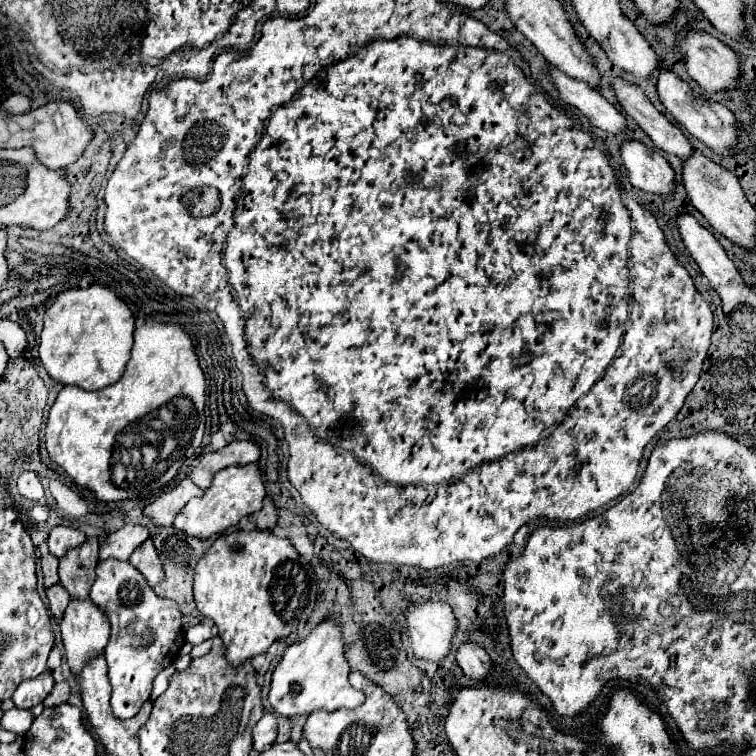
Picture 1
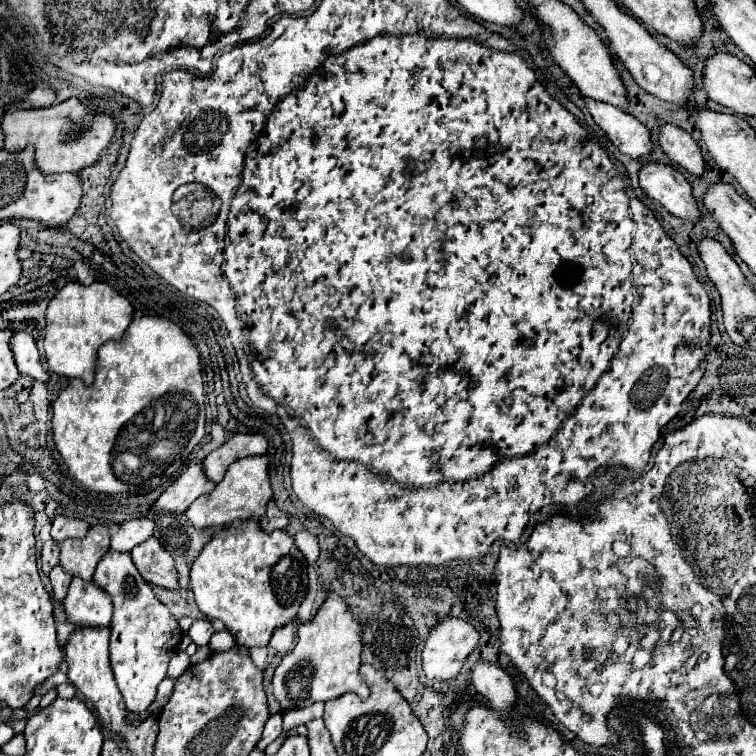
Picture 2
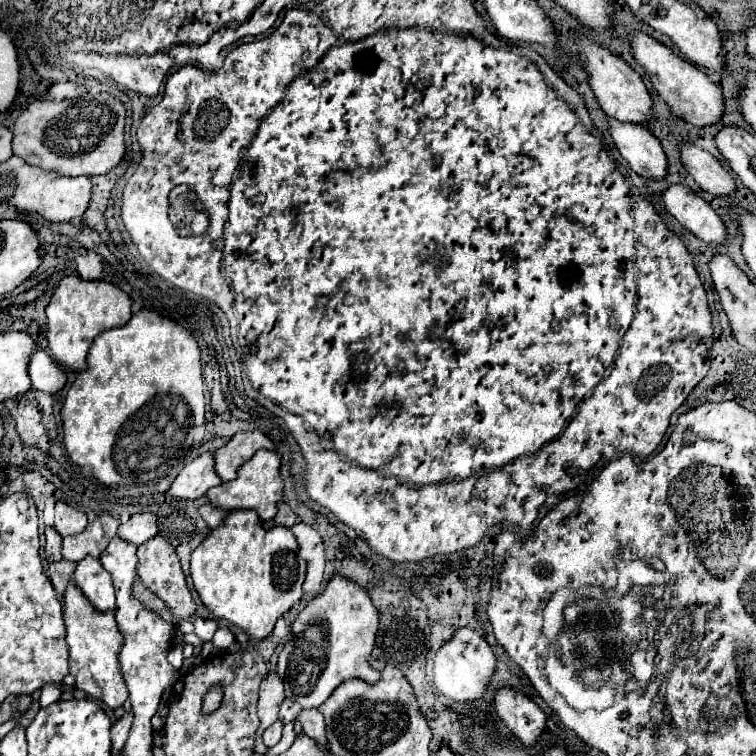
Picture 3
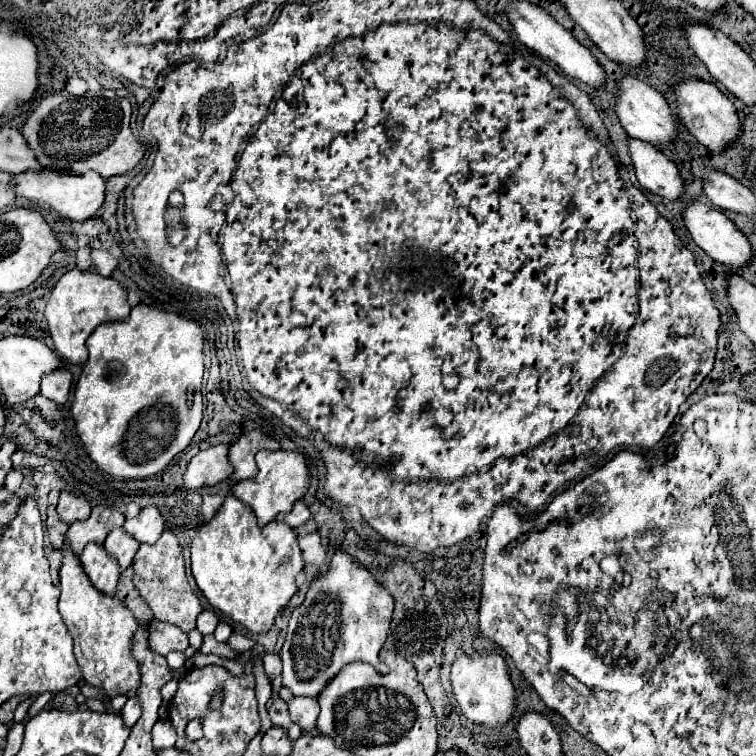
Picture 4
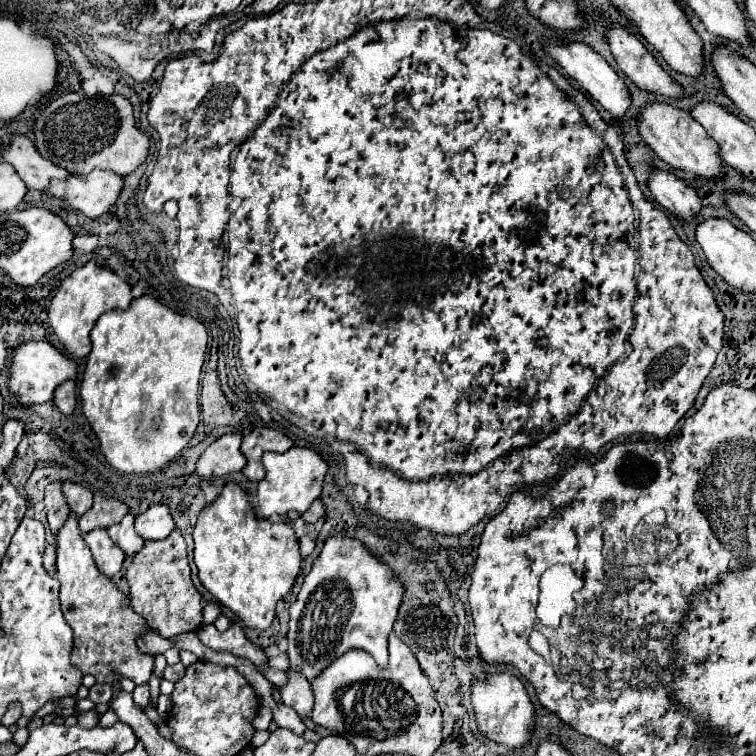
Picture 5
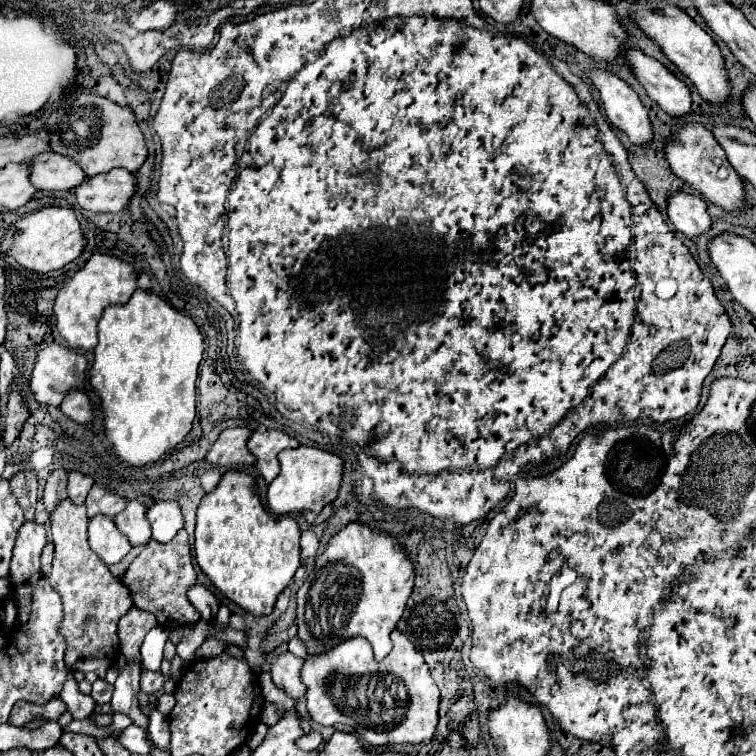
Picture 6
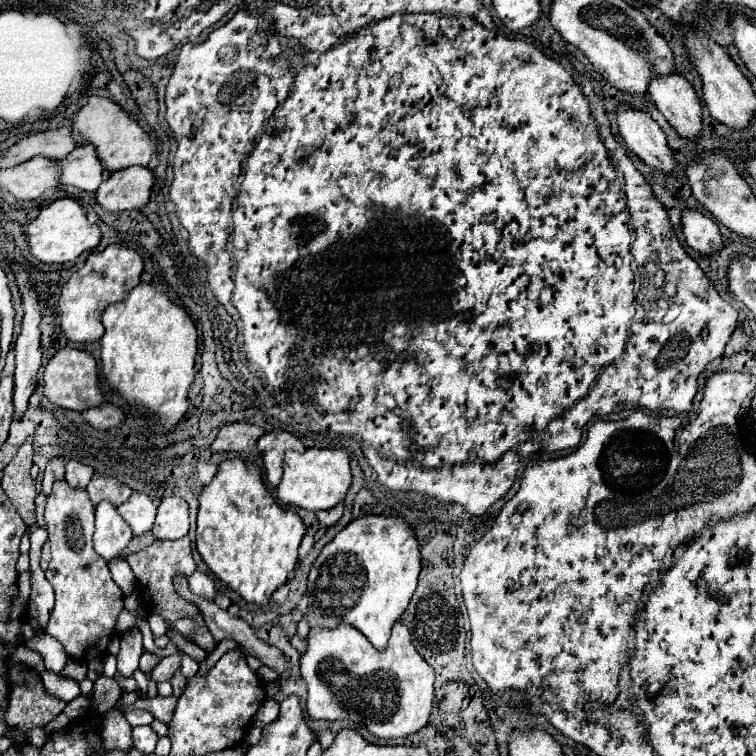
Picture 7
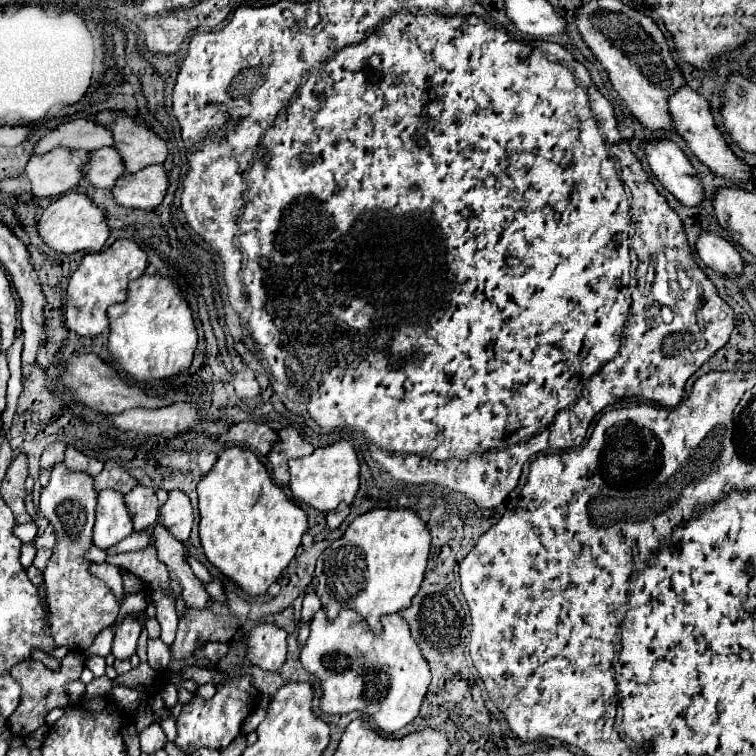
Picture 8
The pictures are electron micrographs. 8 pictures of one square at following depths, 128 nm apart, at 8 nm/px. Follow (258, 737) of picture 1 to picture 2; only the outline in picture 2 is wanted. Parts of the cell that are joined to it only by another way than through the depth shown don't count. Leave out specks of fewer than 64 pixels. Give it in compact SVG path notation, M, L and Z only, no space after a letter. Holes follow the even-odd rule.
M272 714L264 726L262 738L258 740L258 748L264 750L270 742L274 742L278 736L282 734L282 716L280 714Z

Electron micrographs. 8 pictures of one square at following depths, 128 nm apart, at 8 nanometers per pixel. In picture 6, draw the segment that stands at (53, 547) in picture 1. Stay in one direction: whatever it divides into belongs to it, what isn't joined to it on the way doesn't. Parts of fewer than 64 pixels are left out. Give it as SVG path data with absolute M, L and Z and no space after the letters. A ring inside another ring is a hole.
M70 472L68 476L68 498L74 504L84 504L90 488L92 488L92 478L80 474L80 472Z

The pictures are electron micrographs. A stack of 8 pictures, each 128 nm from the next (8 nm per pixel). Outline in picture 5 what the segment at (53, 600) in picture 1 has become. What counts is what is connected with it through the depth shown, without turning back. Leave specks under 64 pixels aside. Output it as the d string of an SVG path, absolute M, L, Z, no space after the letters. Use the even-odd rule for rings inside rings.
M50 544L46 546L46 552L44 552L44 568L52 578L56 576L56 548Z

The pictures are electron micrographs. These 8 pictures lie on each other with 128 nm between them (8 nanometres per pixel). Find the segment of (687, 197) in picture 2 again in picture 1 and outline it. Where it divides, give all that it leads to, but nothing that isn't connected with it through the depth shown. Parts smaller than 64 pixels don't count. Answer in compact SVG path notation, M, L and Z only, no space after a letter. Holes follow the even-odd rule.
M632 138L622 140L620 158L628 170L632 186L652 194L670 194L674 188L674 170L660 152L646 144Z

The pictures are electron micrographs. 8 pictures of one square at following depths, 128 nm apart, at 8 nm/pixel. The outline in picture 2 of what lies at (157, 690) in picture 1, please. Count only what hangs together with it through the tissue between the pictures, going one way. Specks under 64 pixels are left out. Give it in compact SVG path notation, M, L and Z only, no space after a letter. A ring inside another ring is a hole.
M176 652L168 666L168 678L176 680L188 666L190 666L190 656L186 652Z

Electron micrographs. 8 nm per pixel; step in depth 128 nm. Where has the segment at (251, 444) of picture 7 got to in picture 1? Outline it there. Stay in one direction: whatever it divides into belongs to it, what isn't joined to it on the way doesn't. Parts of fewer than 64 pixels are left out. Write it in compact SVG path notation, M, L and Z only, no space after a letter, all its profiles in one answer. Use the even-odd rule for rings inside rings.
M184 478L174 490L162 494L152 504L144 508L144 516L154 520L154 526L170 526L174 516L186 506L186 502L194 496L202 496L204 492L196 488L188 478Z

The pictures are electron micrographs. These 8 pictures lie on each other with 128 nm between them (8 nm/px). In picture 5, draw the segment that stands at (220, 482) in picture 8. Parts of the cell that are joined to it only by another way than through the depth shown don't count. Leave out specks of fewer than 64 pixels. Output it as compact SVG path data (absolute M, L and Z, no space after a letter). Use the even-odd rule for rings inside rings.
M226 484L216 502L198 516L194 564L202 586L222 606L230 608L246 628L266 630L274 620L276 604L292 590L300 574L302 556L290 524L256 520L246 492L236 484Z

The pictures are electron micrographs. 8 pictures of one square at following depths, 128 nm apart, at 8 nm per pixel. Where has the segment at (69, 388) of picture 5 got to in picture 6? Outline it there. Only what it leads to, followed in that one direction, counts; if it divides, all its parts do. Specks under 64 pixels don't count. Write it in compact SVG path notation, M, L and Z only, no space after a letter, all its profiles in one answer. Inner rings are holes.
M72 388L70 392L66 392L66 396L60 404L60 410L78 424L86 424L92 420L92 402L78 388Z

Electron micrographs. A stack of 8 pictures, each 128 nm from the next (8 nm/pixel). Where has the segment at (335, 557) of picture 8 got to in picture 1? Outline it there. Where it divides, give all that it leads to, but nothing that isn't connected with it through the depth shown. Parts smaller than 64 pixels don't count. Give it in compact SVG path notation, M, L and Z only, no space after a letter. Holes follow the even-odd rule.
M330 616L318 624L306 640L286 648L280 664L272 674L268 700L284 718L304 716L314 710L334 712L340 708L356 708L364 704L364 692L358 692L348 684L348 672L350 668L344 658L340 628L334 622L334 616Z

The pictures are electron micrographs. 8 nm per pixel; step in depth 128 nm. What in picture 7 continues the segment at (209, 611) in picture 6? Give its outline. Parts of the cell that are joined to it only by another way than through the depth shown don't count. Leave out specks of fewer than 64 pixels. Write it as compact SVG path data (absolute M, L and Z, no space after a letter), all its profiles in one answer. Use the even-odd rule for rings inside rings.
M194 572L190 578L188 578L188 586L190 586L190 592L200 596L200 598L206 598L206 600L214 600L216 596L216 584L210 576L206 576L204 572Z

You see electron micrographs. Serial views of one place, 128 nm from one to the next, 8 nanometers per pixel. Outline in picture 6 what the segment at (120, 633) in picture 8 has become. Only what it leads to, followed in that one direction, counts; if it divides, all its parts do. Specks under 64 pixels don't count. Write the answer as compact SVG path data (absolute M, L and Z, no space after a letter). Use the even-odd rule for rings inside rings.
M128 664L114 682L112 714L126 714L134 724L148 730L148 716L142 712L138 702L140 692L140 664Z

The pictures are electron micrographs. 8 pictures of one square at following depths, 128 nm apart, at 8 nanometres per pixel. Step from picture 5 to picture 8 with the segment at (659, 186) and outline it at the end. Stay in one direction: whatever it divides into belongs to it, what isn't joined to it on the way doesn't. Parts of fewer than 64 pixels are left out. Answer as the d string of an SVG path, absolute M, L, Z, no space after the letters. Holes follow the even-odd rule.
M708 230L700 232L696 240L696 252L700 260L706 262L710 268L714 268L718 274L736 276L742 272L744 260L740 258L736 246L714 232Z

